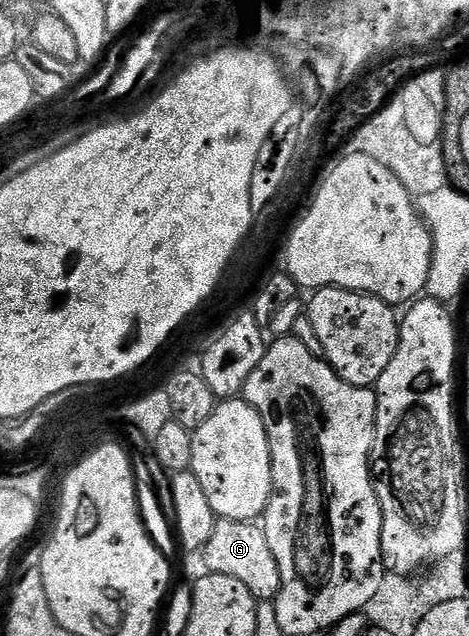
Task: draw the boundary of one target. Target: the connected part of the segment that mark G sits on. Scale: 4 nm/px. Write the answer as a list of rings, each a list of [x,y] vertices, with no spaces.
[[[220,518],[215,523],[215,531],[211,531],[211,539],[207,539],[203,550],[204,557],[204,568],[208,572],[215,575],[231,575],[231,579],[239,579],[239,583],[243,583],[243,587],[251,591],[258,603],[272,603],[281,593],[283,565],[277,562],[278,550],[269,546],[267,535],[260,524]]]

